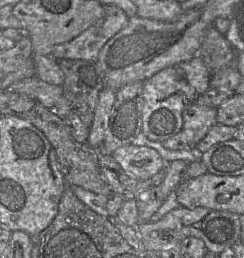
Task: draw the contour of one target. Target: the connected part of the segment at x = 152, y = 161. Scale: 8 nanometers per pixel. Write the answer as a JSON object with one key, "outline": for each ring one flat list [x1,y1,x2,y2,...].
{"outline":[[129,144,117,148,112,156,128,174,138,180,151,178,167,165,155,149,147,146]]}

